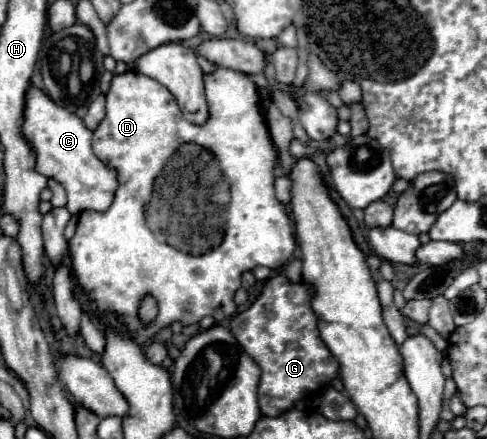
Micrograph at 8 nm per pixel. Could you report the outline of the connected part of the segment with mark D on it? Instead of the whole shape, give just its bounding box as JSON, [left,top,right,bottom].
[68,68,296,346]

